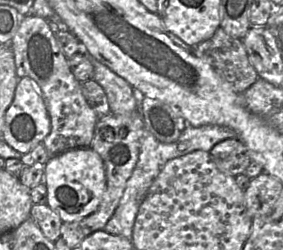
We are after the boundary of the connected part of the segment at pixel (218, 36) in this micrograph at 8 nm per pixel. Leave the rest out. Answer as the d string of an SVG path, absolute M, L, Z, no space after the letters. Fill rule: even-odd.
M220 27L212 37L200 42L194 49L195 55L209 63L239 94L258 79L242 40L230 36Z

